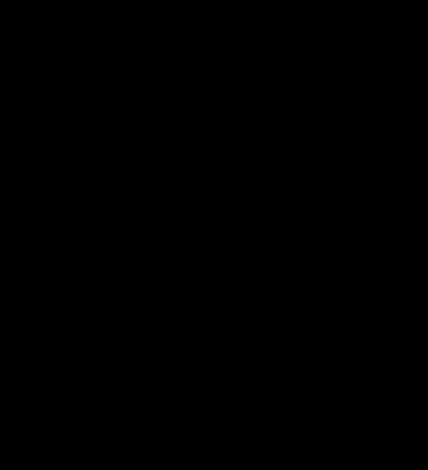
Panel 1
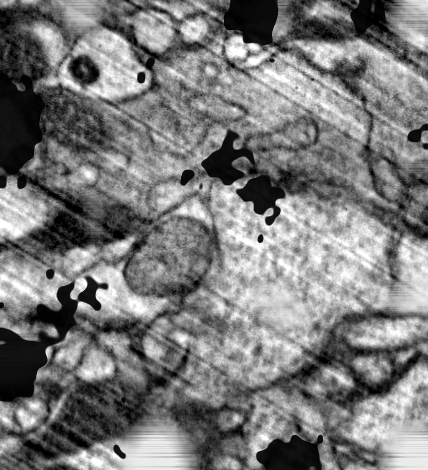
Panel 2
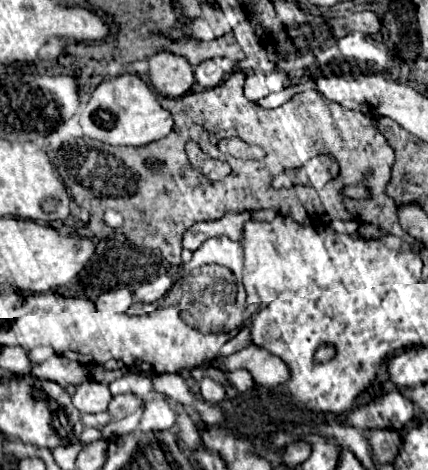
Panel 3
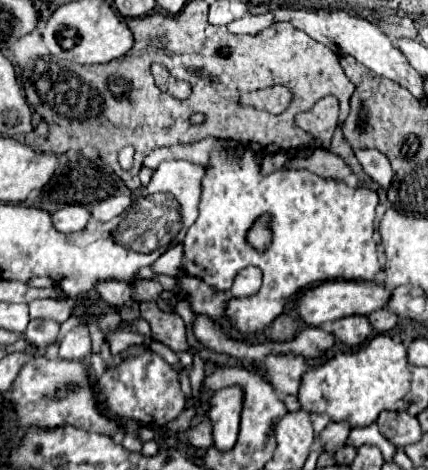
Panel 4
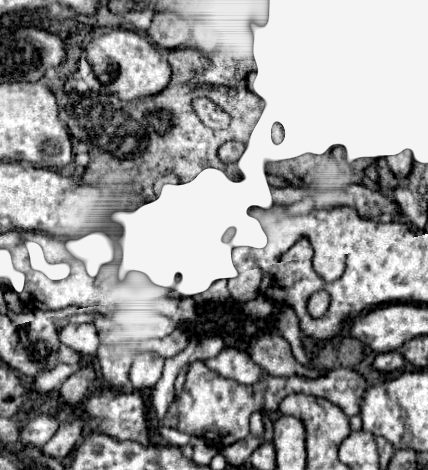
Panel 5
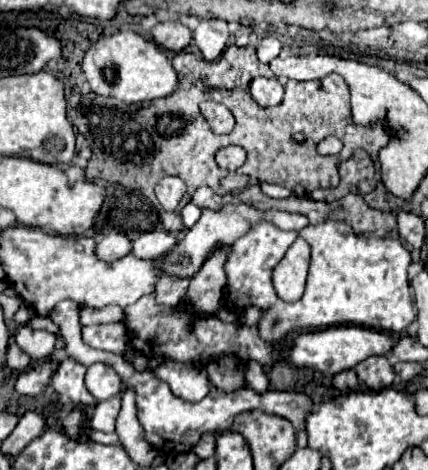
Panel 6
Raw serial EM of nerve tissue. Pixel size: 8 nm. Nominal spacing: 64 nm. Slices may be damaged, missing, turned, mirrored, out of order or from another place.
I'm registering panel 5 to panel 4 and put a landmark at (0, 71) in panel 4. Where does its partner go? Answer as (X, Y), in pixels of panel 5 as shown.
(37, 103)

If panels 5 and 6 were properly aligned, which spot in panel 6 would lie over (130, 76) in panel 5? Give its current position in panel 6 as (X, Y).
(134, 77)

